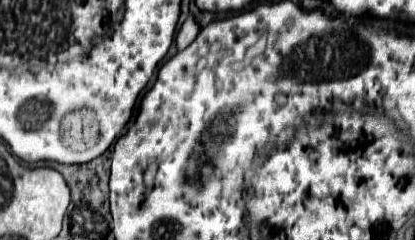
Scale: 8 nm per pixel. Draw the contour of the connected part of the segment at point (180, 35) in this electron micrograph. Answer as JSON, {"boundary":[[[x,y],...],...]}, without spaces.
{"boundary":[[[189,16],[189,18],[183,22],[181,30],[177,32],[177,38],[175,38],[177,50],[185,50],[185,48],[187,48],[187,46],[197,38],[197,34],[199,34],[199,26],[195,24],[193,16]]]}

